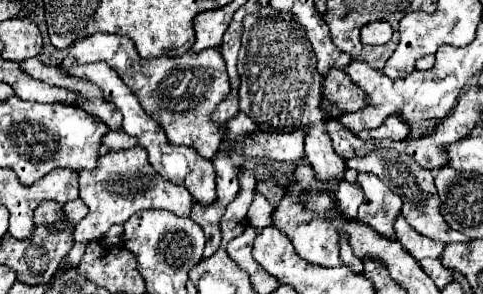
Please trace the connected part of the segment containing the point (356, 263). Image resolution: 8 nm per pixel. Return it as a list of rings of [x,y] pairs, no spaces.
[[[339,235],[339,247],[341,247],[339,255],[341,255],[343,265],[351,267],[355,273],[365,273],[365,269],[363,269],[363,261],[361,261],[357,255],[353,255],[353,249],[351,249],[351,245],[349,245],[349,239],[347,239],[347,237]]]

